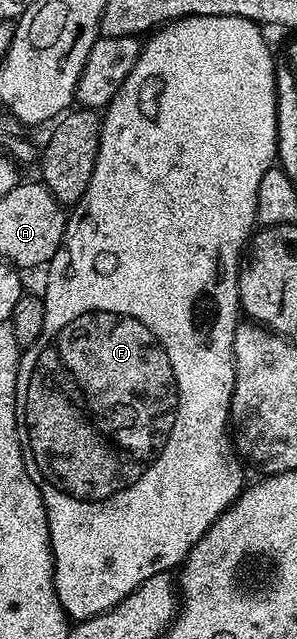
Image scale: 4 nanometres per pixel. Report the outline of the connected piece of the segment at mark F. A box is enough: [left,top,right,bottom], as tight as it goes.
[16,16,278,622]

